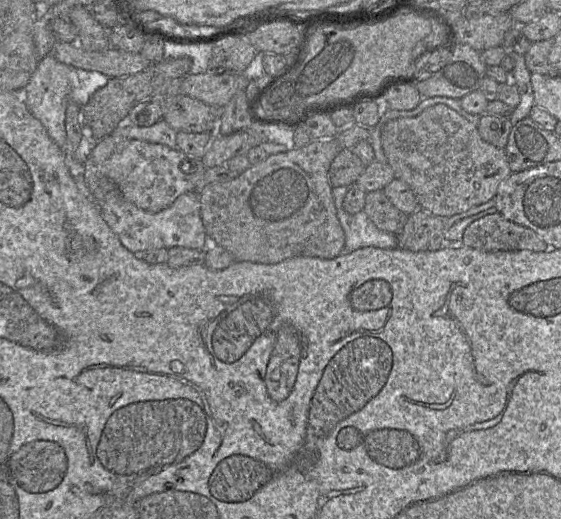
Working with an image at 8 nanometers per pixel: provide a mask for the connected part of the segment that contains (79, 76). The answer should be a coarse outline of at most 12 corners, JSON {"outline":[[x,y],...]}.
{"outline":[[69,70],[70,100],[84,106],[110,79],[97,71]]}

